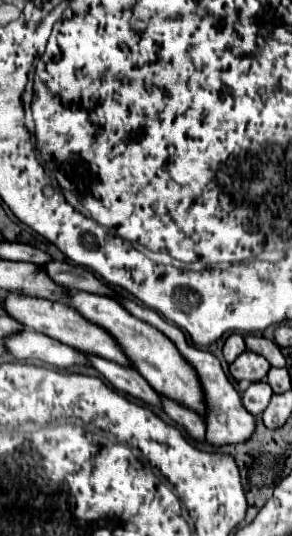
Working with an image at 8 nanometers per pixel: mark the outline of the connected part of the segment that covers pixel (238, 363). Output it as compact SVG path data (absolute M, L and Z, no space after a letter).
M244 351L232 365L230 365L230 375L236 381L248 379L248 381L264 381L266 373L270 369L270 363L266 359L262 359L262 355Z

